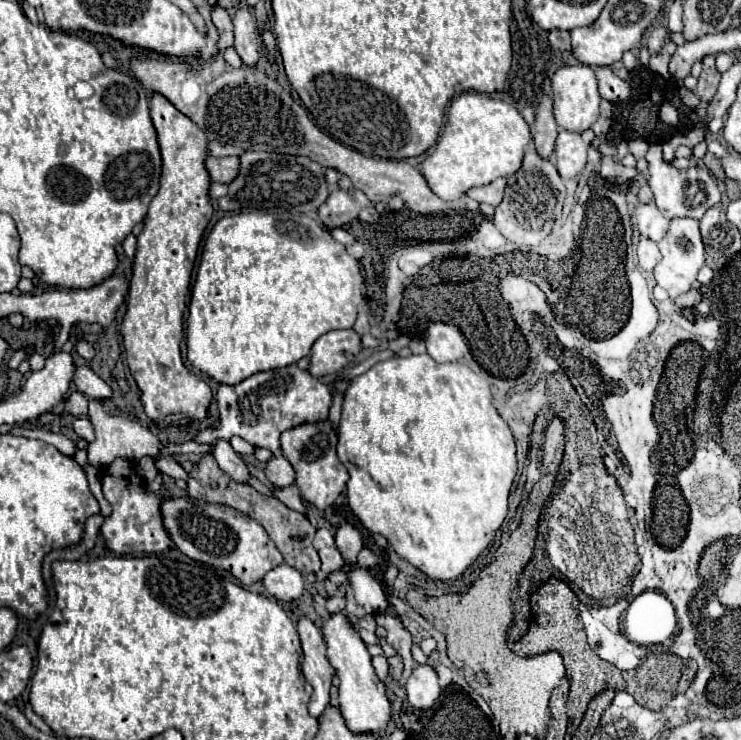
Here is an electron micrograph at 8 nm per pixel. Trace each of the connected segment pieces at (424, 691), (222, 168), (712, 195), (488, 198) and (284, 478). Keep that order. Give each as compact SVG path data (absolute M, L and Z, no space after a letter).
M418 665L406 681L406 693L414 709L430 709L440 697L436 671L430 665Z
M208 157L206 167L212 181L228 185L236 179L236 173L240 171L240 159L238 157Z
M650 145L648 147L646 161L648 161L648 171L650 171L648 173L648 183L650 183L650 189L654 193L654 201L656 201L658 209L662 211L662 215L666 219L674 219L674 217L702 219L702 215L710 207L714 207L716 203L720 203L720 189L718 189L716 181L710 177L708 171L698 169L698 167L676 169L674 165L664 163L658 145Z
M500 177L496 181L492 181L490 185L484 187L474 187L468 191L468 197L476 199L478 203L490 203L490 205L500 205L502 195L504 195L504 187L506 187L506 179Z
M276 455L266 465L266 477L274 487L288 487L294 483L294 469L284 455Z

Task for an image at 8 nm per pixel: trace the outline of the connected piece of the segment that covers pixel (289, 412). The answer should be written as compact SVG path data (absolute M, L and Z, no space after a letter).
M288 365L282 369L256 373L232 387L220 385L216 403L224 439L238 435L254 447L264 447L276 453L280 451L280 435L286 429L328 419L328 411L332 407L332 387L320 379L314 379L310 371L304 371L298 365Z

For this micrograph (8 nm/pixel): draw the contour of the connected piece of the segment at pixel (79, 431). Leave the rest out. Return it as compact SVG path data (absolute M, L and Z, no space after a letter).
M75 417L72 428L79 438L86 439L89 443L95 440L95 433L88 418Z

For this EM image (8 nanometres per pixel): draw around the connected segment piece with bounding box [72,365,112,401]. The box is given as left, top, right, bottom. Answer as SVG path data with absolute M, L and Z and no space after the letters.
M76 365L72 381L76 383L80 393L84 393L92 399L104 401L104 399L110 399L110 395L112 395L112 389L96 373L92 373L86 365Z

